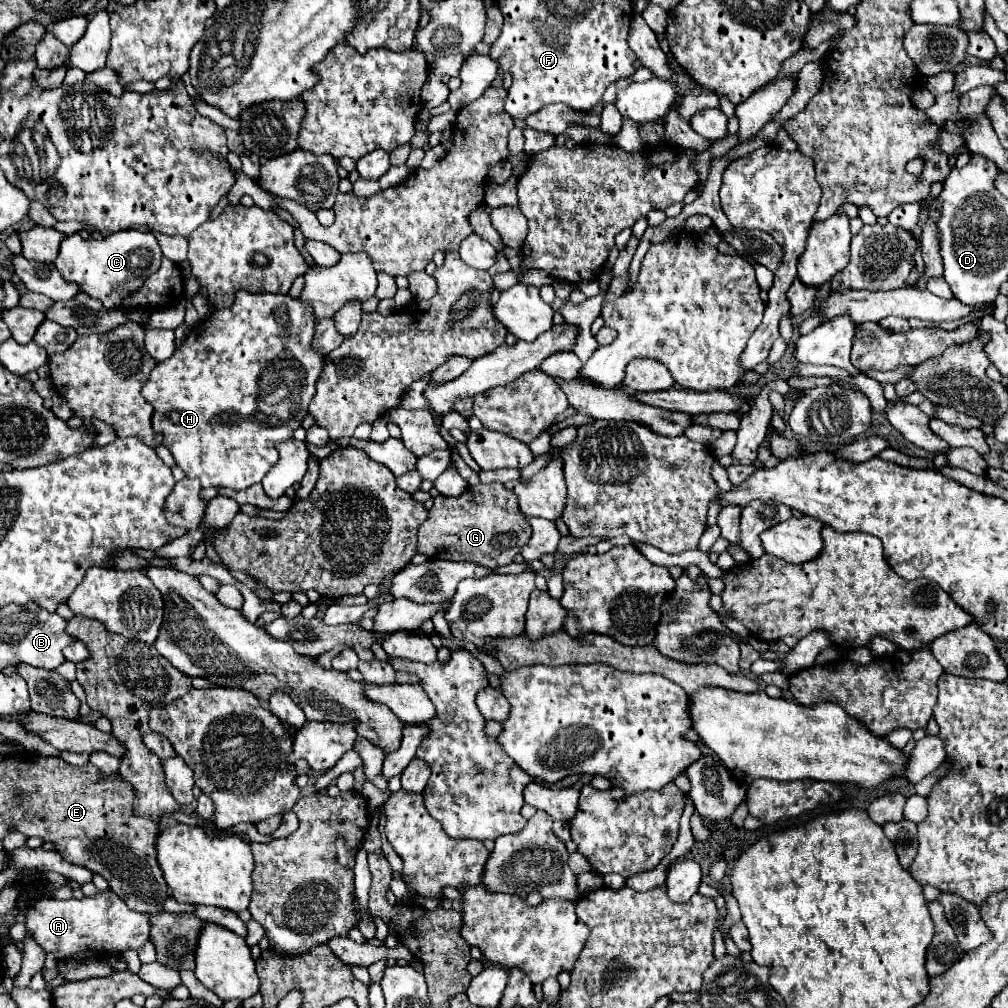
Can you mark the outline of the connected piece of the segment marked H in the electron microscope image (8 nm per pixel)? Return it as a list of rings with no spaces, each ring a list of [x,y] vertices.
[[[236,293],[230,309],[216,309],[202,321],[168,361],[160,361],[150,373],[142,395],[154,407],[152,425],[164,435],[164,447],[174,455],[186,477],[198,477],[202,487],[246,489],[260,483],[276,465],[276,441],[292,437],[308,415],[314,385],[324,369],[324,355],[312,349],[316,317],[304,301],[274,293]]]

